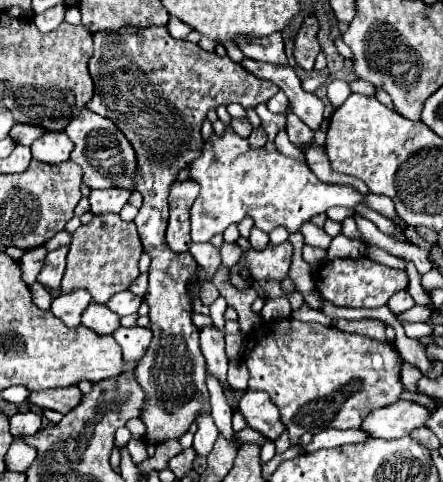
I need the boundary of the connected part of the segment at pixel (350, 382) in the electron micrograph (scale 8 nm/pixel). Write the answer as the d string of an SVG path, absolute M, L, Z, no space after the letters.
M296 319L268 323L260 335L246 339L246 365L250 369L248 389L266 391L270 395L270 401L278 407L280 419L290 433L292 447L300 443L304 433L320 433L322 429L358 429L368 411L398 401L402 393L402 357L394 347L348 335L324 327L322 323L302 323Z

